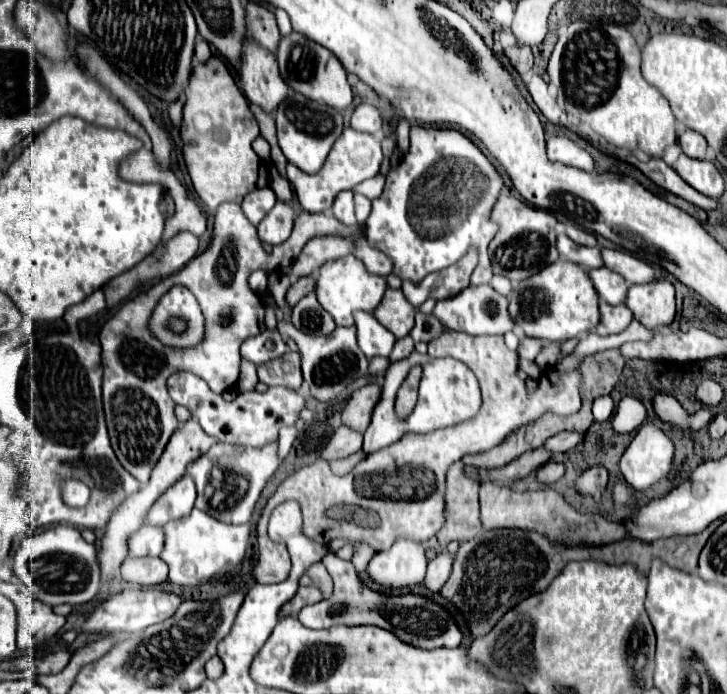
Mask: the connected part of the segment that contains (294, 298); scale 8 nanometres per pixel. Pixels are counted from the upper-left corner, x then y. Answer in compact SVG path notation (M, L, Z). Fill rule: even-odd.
M310 275L310 277L302 277L302 279L294 281L292 287L290 287L288 293L286 293L286 303L288 303L288 307L292 309L304 295L312 293L314 287L316 287L316 279L314 279L314 275Z

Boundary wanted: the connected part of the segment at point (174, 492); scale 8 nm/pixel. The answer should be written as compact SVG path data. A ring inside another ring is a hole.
M184 475L180 483L174 483L170 491L164 491L160 499L156 499L154 507L148 511L148 525L164 525L172 519L180 519L188 515L196 501L196 487L190 475Z

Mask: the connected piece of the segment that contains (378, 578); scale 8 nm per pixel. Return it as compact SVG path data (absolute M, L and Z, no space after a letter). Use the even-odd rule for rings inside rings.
M400 539L388 551L376 553L366 567L366 573L380 587L410 591L424 581L426 565L426 551L420 543Z

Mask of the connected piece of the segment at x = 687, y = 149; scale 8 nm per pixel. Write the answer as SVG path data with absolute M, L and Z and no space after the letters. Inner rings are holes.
M686 129L686 131L680 135L678 143L680 143L682 151L684 151L688 157L692 157L692 159L704 159L704 157L706 157L706 139L704 139L700 133Z

